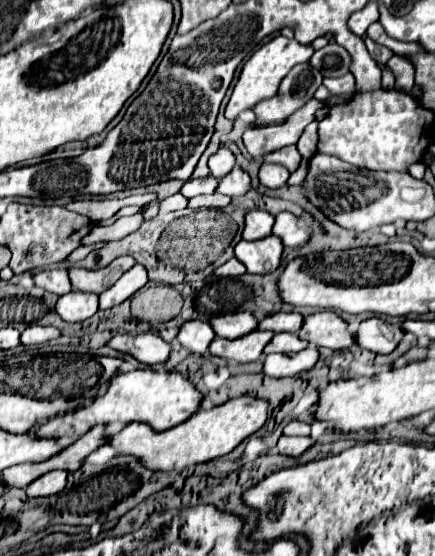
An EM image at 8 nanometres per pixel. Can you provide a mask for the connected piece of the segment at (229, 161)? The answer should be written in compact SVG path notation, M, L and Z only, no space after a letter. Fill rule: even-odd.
M221 146L211 158L209 158L209 168L211 168L211 174L215 178L221 178L221 176L227 176L235 166L235 154L227 148L227 146Z

